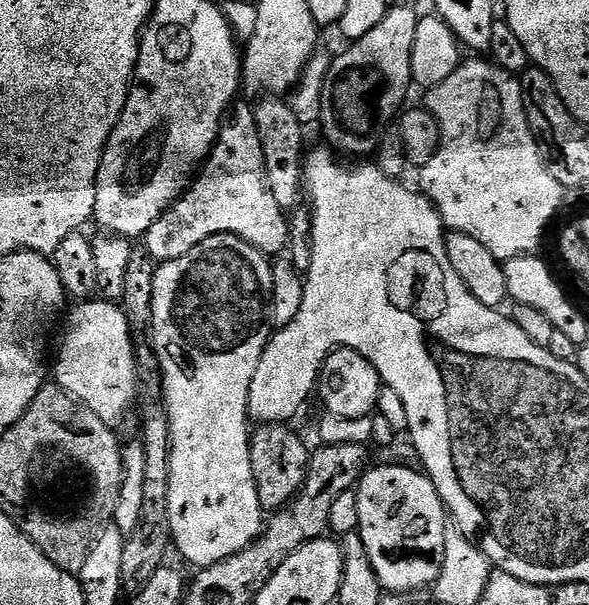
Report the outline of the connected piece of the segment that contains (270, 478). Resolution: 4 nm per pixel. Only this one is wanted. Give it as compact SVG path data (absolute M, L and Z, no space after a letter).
M288 423L260 425L252 433L249 441L251 474L255 478L262 509L269 514L284 508L300 492L305 484L305 475L309 472L311 448L308 448L289 427Z

